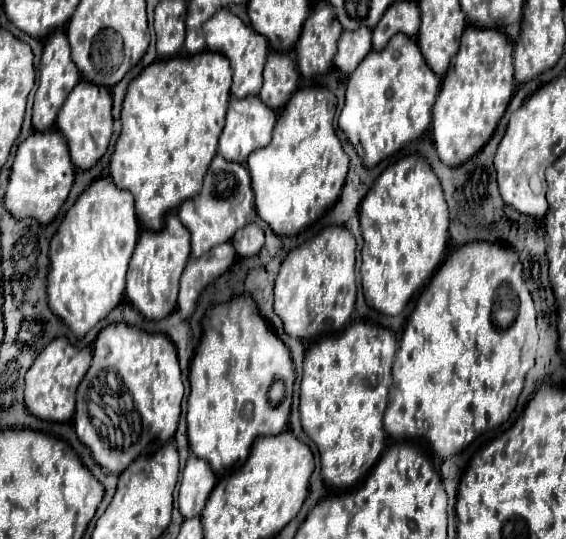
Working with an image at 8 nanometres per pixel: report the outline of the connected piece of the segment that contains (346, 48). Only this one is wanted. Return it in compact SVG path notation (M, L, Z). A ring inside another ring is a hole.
M355 29L355 31L343 31L337 41L337 53L333 65L349 75L355 71L355 67L367 57L367 53L373 49L371 41L371 29Z

